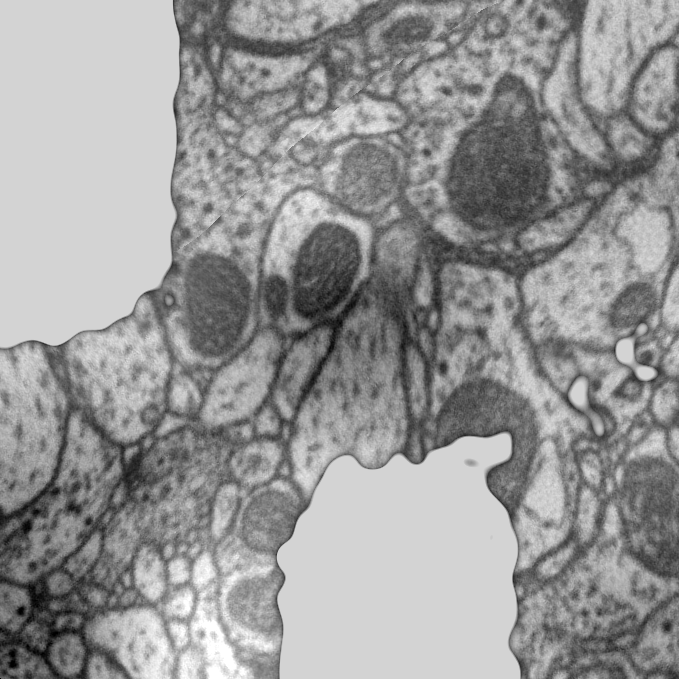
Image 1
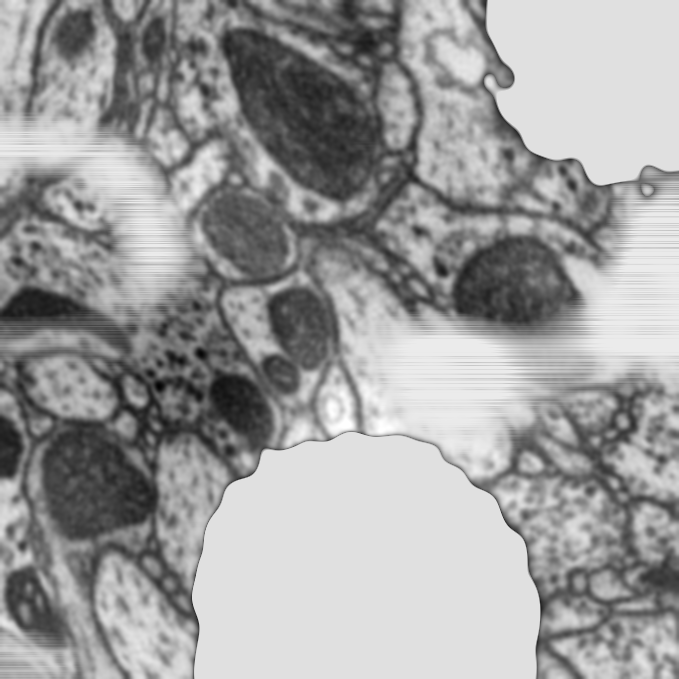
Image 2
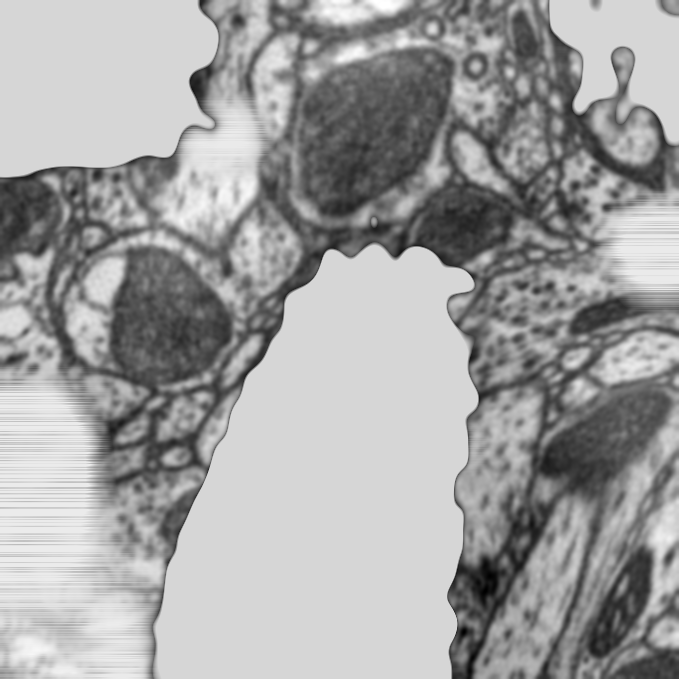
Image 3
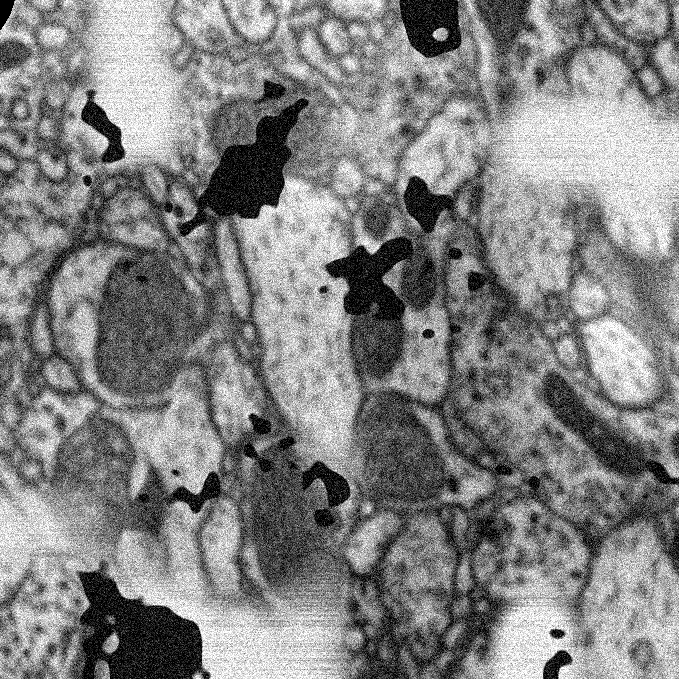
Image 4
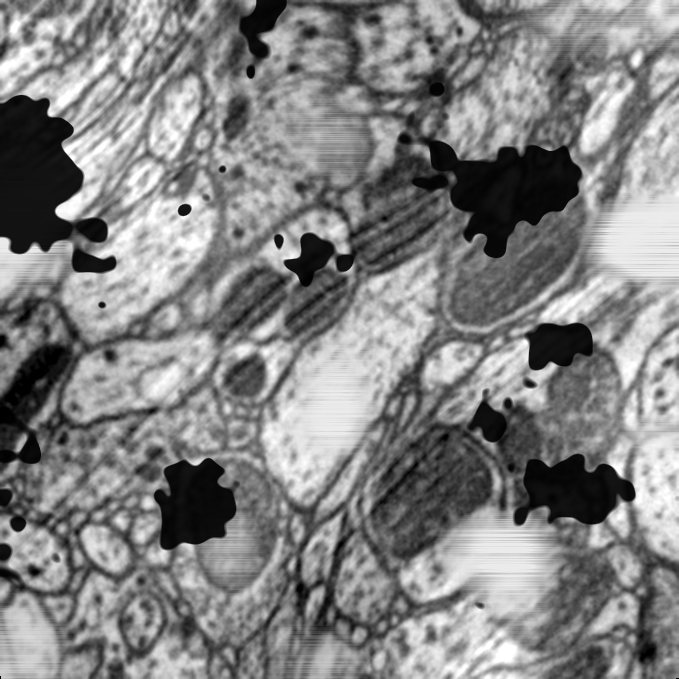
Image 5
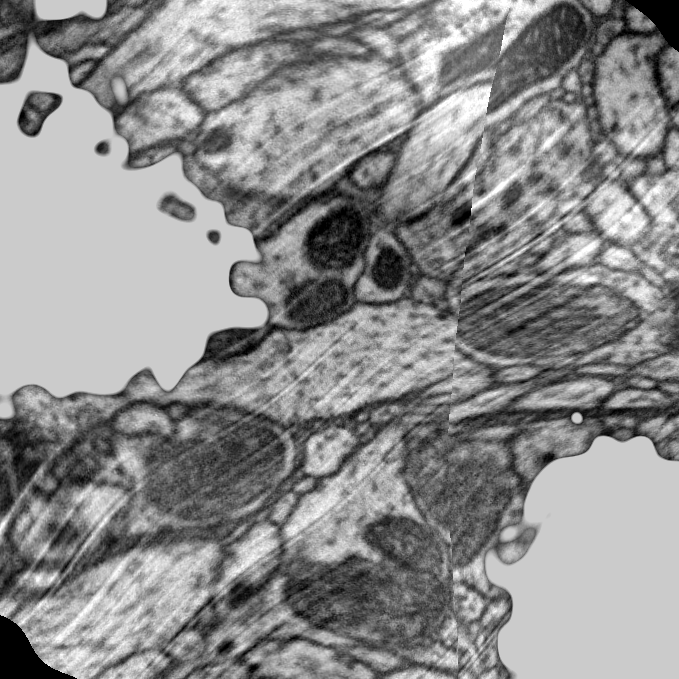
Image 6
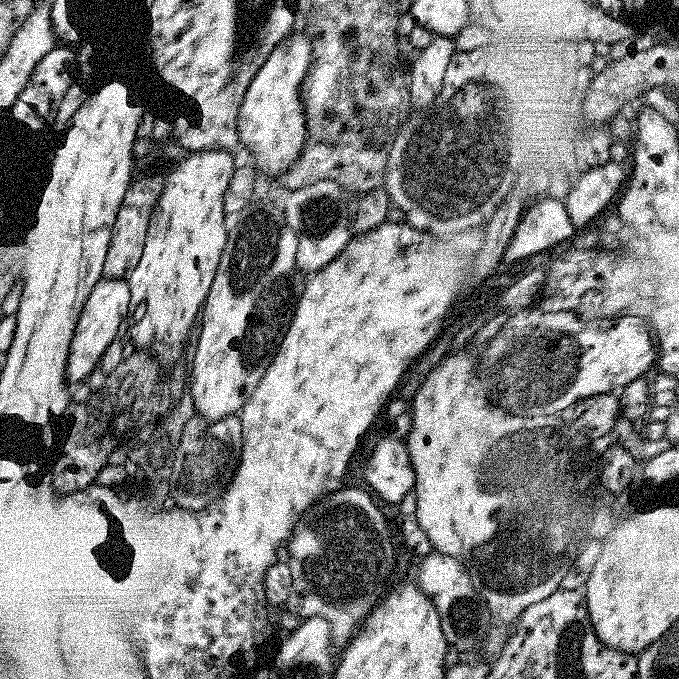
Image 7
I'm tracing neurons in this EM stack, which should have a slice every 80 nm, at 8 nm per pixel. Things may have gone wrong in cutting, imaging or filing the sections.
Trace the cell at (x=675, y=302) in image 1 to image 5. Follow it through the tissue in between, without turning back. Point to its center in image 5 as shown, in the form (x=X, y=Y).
(x=616, y=517)

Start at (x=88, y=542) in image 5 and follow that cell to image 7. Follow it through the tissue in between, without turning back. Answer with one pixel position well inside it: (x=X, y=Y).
(x=444, y=11)

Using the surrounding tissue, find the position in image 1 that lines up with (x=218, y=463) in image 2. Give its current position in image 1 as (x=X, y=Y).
(x=163, y=318)

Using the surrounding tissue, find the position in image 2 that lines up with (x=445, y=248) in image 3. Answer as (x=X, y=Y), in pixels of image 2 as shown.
(x=259, y=259)

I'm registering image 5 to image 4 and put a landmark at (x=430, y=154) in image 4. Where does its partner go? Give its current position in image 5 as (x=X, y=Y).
(x=152, y=388)

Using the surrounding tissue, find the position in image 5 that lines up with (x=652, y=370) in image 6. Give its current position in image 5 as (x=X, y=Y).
(x=282, y=619)

